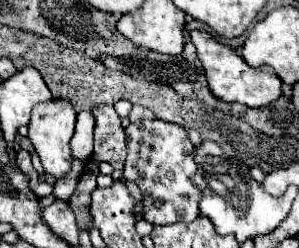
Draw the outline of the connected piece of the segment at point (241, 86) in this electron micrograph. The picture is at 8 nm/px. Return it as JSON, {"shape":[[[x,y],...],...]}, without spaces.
{"shape":[[[194,30],[194,32],[190,32],[190,36],[192,36],[192,42],[196,46],[198,58],[204,66],[208,86],[216,98],[220,98],[224,102],[240,102],[240,104],[250,106],[250,108],[270,106],[272,102],[276,102],[280,98],[282,82],[270,70],[254,70],[252,66],[246,66],[246,62],[232,48],[216,42],[204,30]]]}

